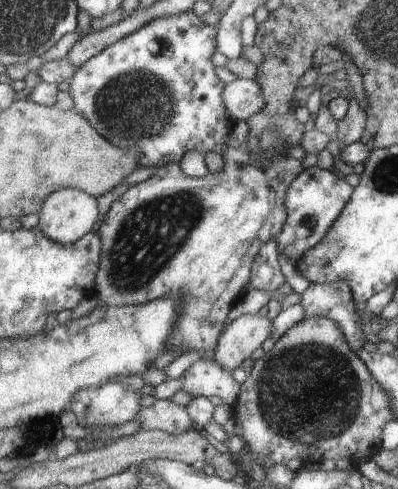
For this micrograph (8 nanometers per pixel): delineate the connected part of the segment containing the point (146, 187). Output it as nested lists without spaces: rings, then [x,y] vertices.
[[[239,120],[232,130],[230,139],[228,140],[228,149],[226,150],[225,168],[221,172],[221,176],[209,176],[201,178],[193,178],[185,172],[182,163],[171,163],[158,168],[158,171],[150,179],[142,183],[132,185],[129,190],[111,204],[110,211],[104,218],[100,231],[98,232],[103,237],[104,257],[101,263],[100,273],[96,280],[95,296],[99,298],[103,305],[126,307],[127,305],[142,305],[156,301],[160,298],[171,297],[172,295],[180,295],[184,299],[184,315],[180,320],[180,325],[176,326],[176,333],[172,334],[171,348],[182,350],[182,354],[189,351],[201,353],[203,359],[212,361],[218,349],[218,344],[221,335],[224,333],[225,327],[230,320],[230,314],[233,307],[239,302],[245,294],[244,290],[247,284],[251,282],[256,264],[256,258],[259,257],[261,249],[273,239],[278,240],[283,234],[284,228],[288,224],[288,188],[292,186],[296,178],[304,173],[307,169],[303,166],[301,160],[295,158],[286,158],[279,156],[273,159],[265,158],[261,162],[255,162],[253,166],[243,168],[243,129],[247,126],[245,120]]]

